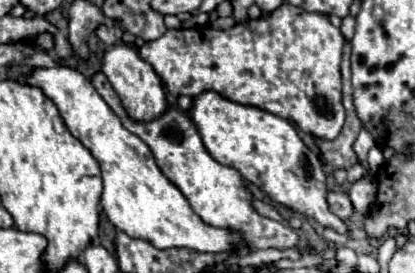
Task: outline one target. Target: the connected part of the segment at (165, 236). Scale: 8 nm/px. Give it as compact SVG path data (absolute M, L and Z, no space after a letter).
M71 66L35 68L25 78L25 84L41 88L43 94L51 98L69 132L99 162L103 174L101 206L113 226L117 226L131 238L147 240L157 248L191 248L197 252L223 252L243 244L243 238L237 232L213 228L191 210L181 190L173 182L169 182L157 168L147 144L121 124L119 116L115 116L115 112L107 106L107 102L97 94L97 90L79 70Z

